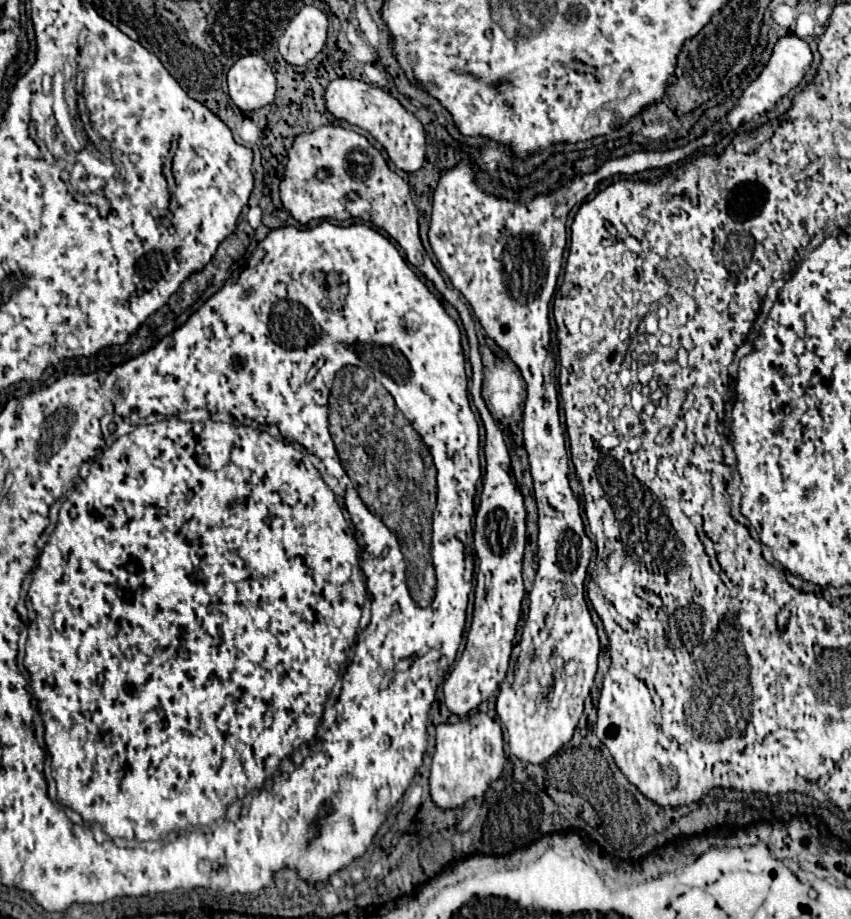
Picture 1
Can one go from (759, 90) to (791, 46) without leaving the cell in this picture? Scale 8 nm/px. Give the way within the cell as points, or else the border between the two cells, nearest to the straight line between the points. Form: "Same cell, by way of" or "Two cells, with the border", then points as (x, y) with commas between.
Same cell, by way of (787, 80)

